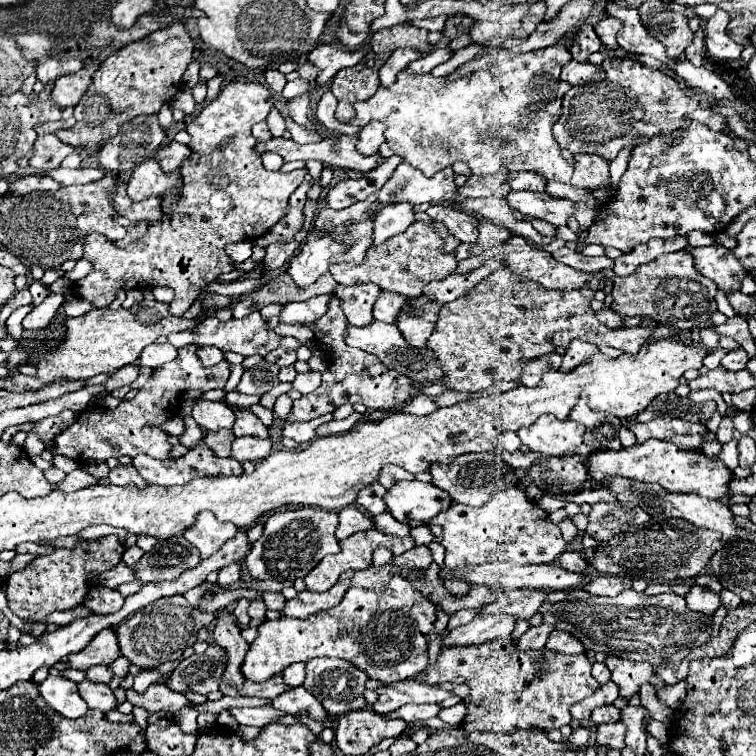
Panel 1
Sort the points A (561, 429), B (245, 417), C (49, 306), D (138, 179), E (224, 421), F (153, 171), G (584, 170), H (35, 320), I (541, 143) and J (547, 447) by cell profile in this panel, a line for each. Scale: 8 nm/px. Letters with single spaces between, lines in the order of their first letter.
A J
B
C H
D F
E
G
I

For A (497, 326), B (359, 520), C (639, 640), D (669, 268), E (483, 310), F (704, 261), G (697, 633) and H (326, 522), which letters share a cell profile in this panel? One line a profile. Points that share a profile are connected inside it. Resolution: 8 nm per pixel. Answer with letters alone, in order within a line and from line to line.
A E
B
C G
D
F
H

